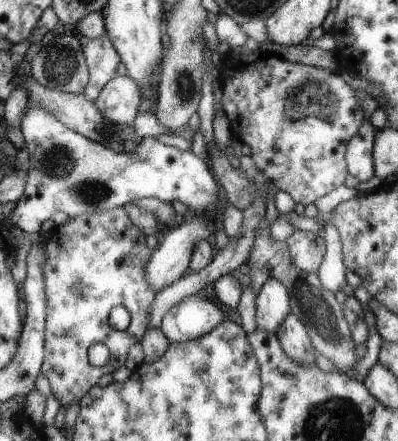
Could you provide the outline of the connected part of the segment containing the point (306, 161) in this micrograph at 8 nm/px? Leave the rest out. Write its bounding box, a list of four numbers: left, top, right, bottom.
[220,49,361,204]

